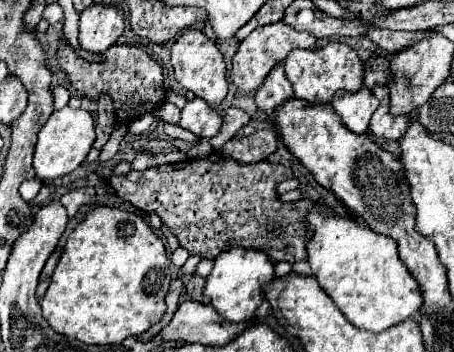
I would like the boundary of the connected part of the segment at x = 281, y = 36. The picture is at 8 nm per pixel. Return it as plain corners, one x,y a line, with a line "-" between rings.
271,23
271,25
263,25
259,29
255,29
253,33
249,33
249,37
245,37
239,47
237,53
233,55
233,67
231,67
231,81
241,89
241,91
255,91
265,75
271,71
271,67
279,61
283,61
287,57
287,53
291,49
315,49
317,39
313,39
309,33
299,33
295,31
291,25
285,23

